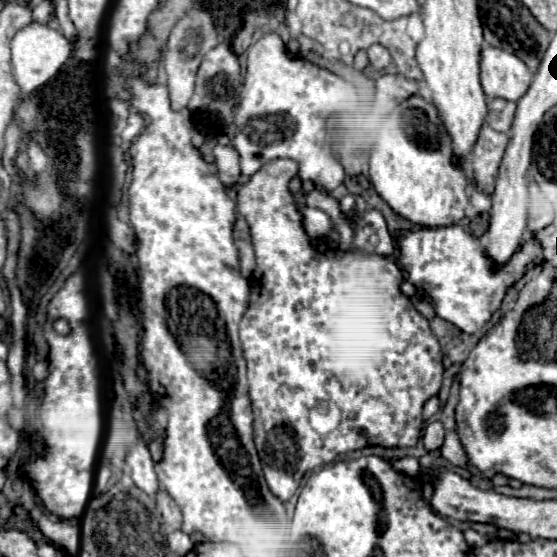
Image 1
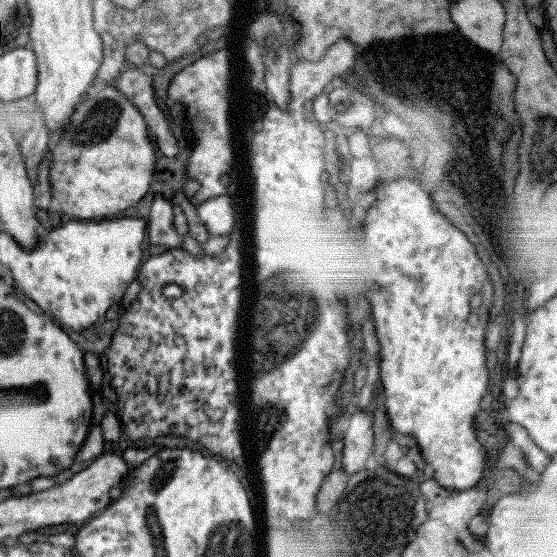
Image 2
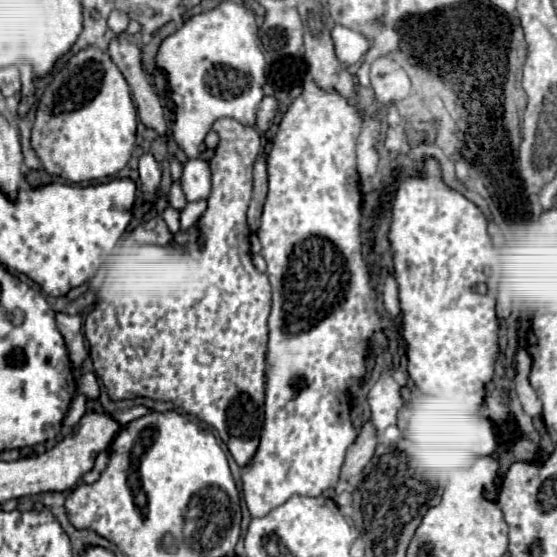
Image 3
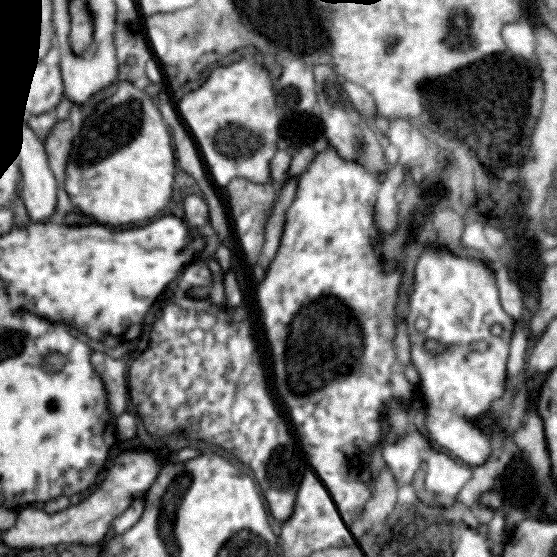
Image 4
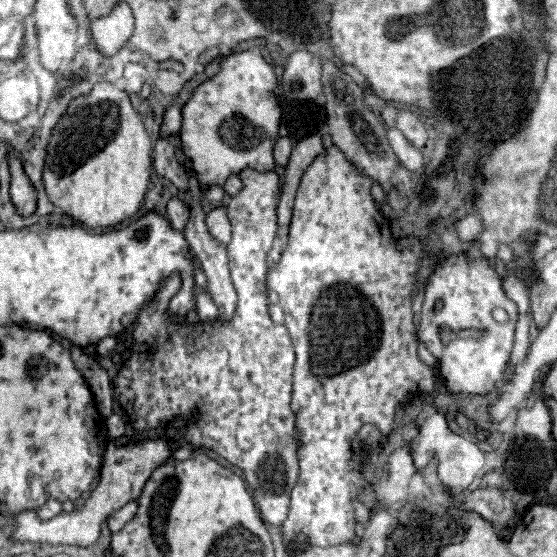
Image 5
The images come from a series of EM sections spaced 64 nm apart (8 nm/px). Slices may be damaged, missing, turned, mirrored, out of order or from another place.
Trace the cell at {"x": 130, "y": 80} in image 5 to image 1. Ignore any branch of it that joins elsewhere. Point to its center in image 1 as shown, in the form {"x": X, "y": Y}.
{"x": 379, "y": 59}

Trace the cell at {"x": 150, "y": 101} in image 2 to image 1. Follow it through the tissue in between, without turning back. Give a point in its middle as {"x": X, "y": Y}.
{"x": 390, "y": 90}

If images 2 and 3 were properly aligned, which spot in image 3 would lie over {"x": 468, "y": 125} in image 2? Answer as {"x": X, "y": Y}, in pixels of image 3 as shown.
{"x": 485, "y": 94}

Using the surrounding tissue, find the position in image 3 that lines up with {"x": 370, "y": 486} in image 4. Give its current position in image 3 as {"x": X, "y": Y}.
{"x": 354, "y": 429}

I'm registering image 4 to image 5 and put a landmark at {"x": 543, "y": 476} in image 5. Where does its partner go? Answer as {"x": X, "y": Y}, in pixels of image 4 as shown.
{"x": 531, "y": 490}

